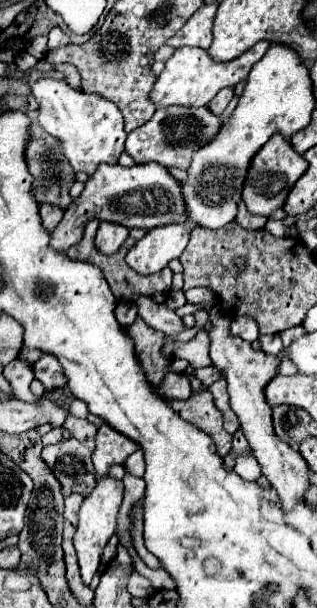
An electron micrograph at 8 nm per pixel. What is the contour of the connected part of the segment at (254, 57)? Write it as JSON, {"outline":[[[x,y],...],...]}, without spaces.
{"outline":[[[258,42],[254,44],[248,52],[244,52],[240,58],[230,60],[230,62],[214,62],[206,50],[200,48],[178,48],[174,50],[174,54],[166,60],[166,68],[162,70],[162,74],[158,76],[150,98],[154,102],[156,108],[168,108],[168,106],[206,106],[222,88],[228,86],[236,86],[238,82],[242,82],[248,72],[252,70],[252,66],[266,54],[266,50],[270,48],[270,44]]]}

